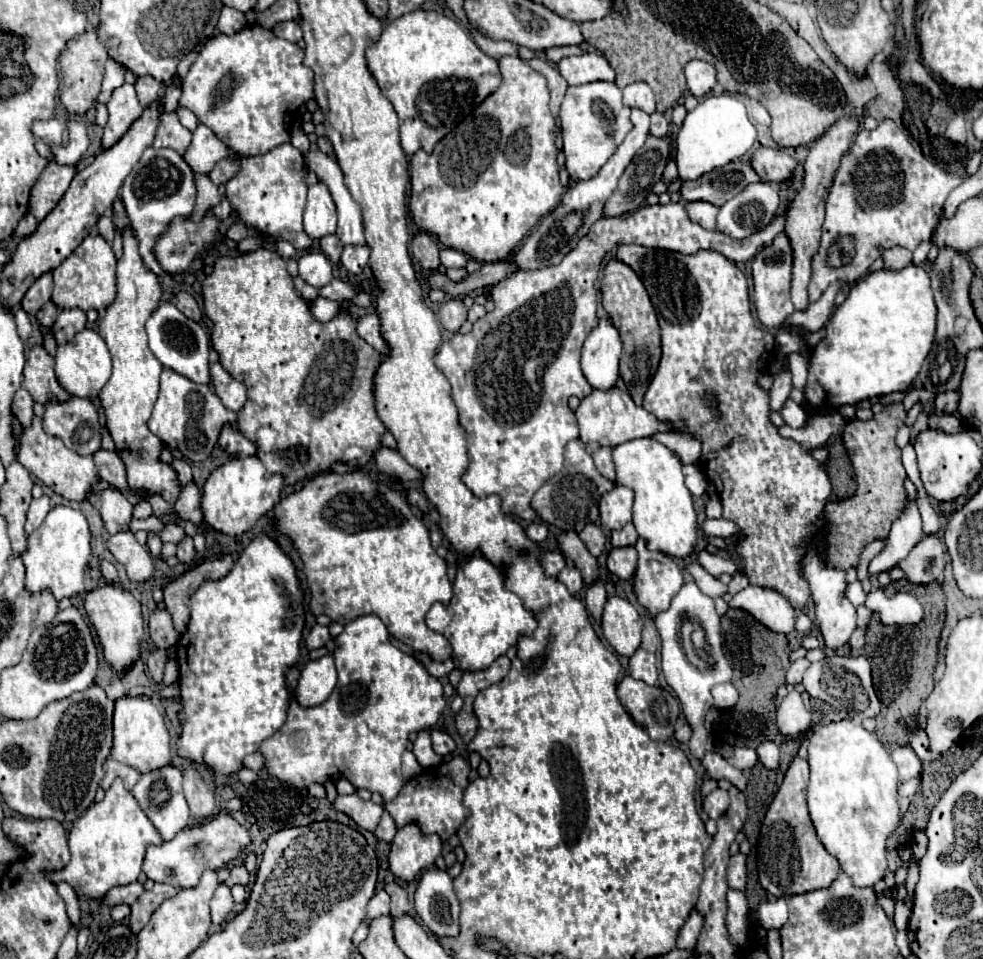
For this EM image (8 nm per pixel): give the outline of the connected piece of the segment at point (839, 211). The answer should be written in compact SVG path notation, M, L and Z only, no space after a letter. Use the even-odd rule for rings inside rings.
M884 119L874 131L858 131L856 141L840 161L826 197L820 247L812 260L809 301L818 301L834 281L842 281L844 287L854 285L866 269L882 257L882 251L890 247L898 245L914 251L920 243L930 241L942 217L942 207L948 193L962 181L964 177L946 173L926 161L892 119ZM844 235L854 239L856 255L848 265L832 267L828 263L828 249L838 237Z

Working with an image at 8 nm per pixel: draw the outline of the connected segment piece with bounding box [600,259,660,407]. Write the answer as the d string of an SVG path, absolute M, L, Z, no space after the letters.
M610 259L608 265L604 267L600 293L602 293L602 305L622 339L620 375L628 387L630 397L640 407L644 391L646 391L650 379L654 377L658 361L660 361L660 327L658 327L656 313L652 309L650 297L642 285L642 281L638 279L638 275L624 263L620 263L618 259Z

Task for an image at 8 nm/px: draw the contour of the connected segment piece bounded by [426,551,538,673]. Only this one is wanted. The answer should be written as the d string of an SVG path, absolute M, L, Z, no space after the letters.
M474 551L458 563L458 573L452 583L454 597L450 603L434 603L428 611L426 625L430 631L444 635L452 645L452 661L456 669L482 671L500 655L518 643L522 635L530 637L538 627L536 615L524 607L522 599L506 589L506 569L494 565L480 551Z

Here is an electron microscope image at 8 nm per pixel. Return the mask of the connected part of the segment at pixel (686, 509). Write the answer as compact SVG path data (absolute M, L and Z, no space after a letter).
M646 437L616 445L612 457L616 465L616 485L624 485L634 491L632 523L638 535L646 539L646 547L680 559L692 555L700 541L700 523L692 493L684 485L680 463L674 459L672 451Z

